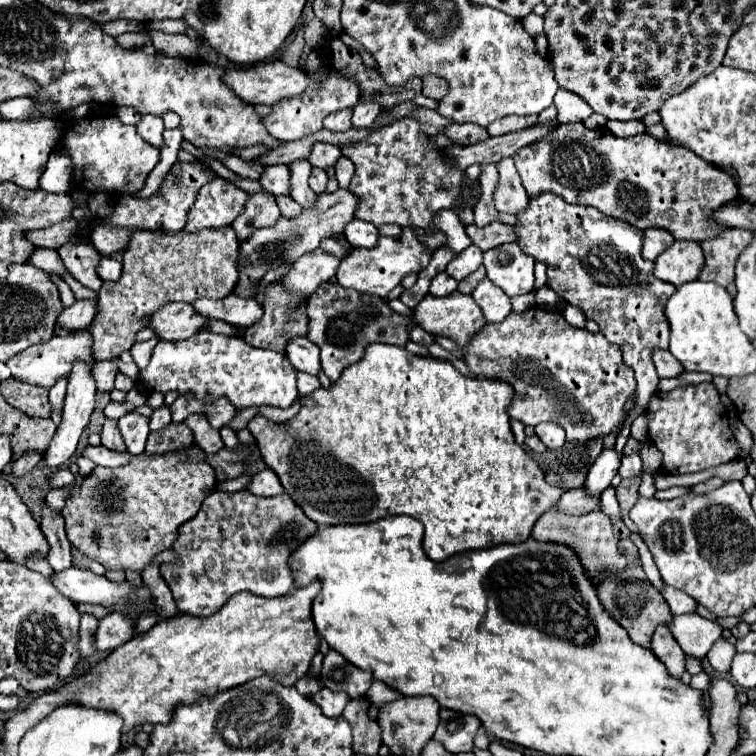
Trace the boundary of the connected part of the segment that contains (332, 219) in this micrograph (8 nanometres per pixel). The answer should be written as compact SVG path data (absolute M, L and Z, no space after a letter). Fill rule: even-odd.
M336 189L334 193L322 193L318 195L316 207L304 209L300 217L294 219L284 219L280 217L276 225L258 229L242 247L240 247L240 261L238 261L238 271L240 271L240 281L234 289L234 295L240 297L254 297L256 295L256 281L260 281L266 271L276 269L280 265L294 263L298 257L302 257L308 251L318 249L318 243L326 237L332 237L334 233L342 233L346 223L354 219L354 211L358 209L358 197L354 197L348 189Z

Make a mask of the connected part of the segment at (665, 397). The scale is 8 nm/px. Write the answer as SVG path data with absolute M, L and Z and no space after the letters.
M712 383L678 385L672 391L656 391L648 403L648 435L664 455L664 471L672 475L696 473L738 457L738 443L720 395Z

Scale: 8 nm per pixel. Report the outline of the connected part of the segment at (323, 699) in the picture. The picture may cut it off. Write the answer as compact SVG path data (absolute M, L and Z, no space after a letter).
M322 687L316 695L310 695L310 699L322 709L322 713L326 717L340 717L342 715L342 709L348 703L348 695L334 693L334 691L326 689L326 687Z

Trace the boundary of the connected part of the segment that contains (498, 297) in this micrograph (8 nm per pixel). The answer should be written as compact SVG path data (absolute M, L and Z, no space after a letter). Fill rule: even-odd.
M482 279L472 297L480 305L488 323L502 323L504 317L512 311L510 297L504 295L504 291L500 291L500 287L496 287L490 279Z

